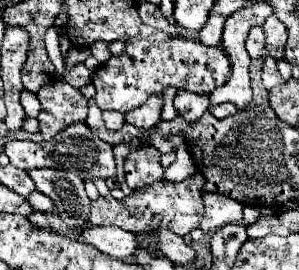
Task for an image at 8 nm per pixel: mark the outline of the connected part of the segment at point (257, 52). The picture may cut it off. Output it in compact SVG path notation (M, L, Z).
M253 27L247 37L247 53L251 59L259 59L265 55L265 33L263 27Z

